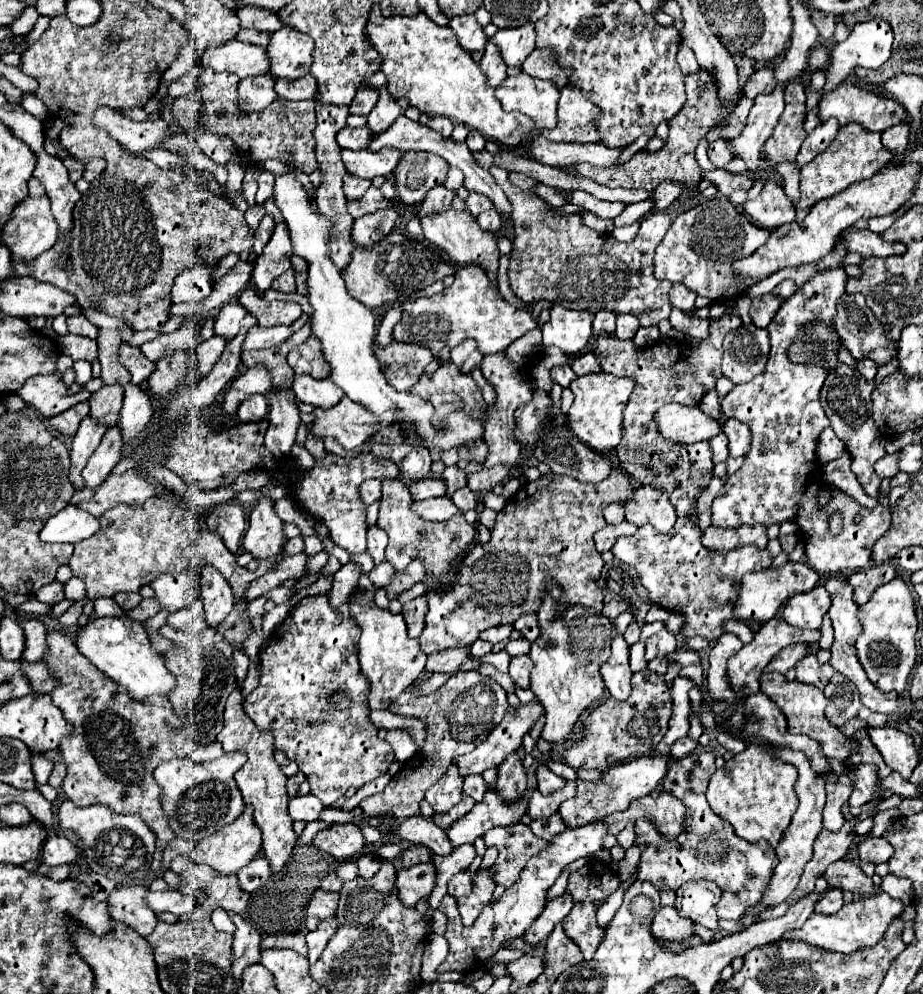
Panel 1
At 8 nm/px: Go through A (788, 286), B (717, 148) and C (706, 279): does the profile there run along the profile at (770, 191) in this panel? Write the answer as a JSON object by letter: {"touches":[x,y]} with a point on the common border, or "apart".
{"A":"apart","B":"apart","C":{"touches":[753,221]}}

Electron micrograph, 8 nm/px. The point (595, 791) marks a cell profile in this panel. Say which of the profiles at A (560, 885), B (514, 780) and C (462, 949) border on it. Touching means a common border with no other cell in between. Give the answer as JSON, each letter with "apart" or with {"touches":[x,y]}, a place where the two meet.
{"A":"apart","B":"apart","C":{"touches":[583,826]}}

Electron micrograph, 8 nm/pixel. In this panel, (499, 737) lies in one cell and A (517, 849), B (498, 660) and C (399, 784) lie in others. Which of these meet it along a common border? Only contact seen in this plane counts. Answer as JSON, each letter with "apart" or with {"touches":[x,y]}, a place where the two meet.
{"A":"apart","B":"apart","C":{"touches":[486,737]}}

